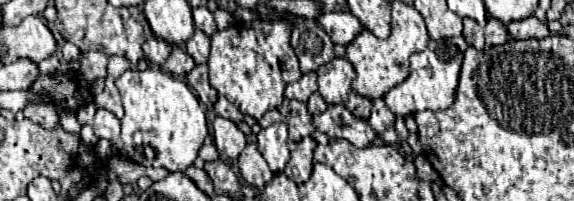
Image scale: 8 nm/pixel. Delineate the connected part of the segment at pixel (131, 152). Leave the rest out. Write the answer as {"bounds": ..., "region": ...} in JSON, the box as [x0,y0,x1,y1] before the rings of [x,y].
{"bounds":[115,68,209,172],"region":[[[147,68],[143,72],[127,70],[115,84],[121,92],[125,108],[125,116],[121,118],[119,154],[145,166],[149,146],[153,152],[153,164],[159,164],[169,172],[183,172],[189,168],[209,134],[205,112],[189,86],[159,68]]]}

